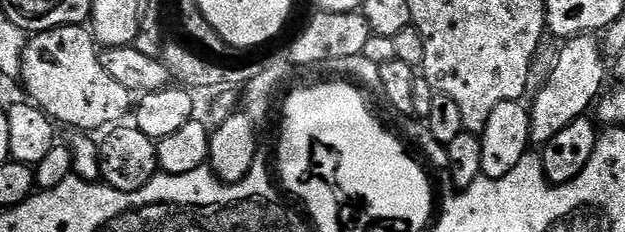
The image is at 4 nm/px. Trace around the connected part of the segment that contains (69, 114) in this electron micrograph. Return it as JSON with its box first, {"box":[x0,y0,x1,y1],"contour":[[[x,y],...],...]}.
{"box":[20,25,132,131],"contour":[[[65,25],[49,29],[43,33],[35,33],[26,42],[26,50],[22,52],[22,76],[20,84],[26,88],[26,93],[31,102],[47,113],[51,121],[59,126],[71,125],[74,131],[94,131],[90,129],[102,129],[114,127],[119,124],[122,116],[129,114],[132,109],[132,94],[104,67],[98,58],[100,49],[96,44],[93,32],[81,25]]]}

